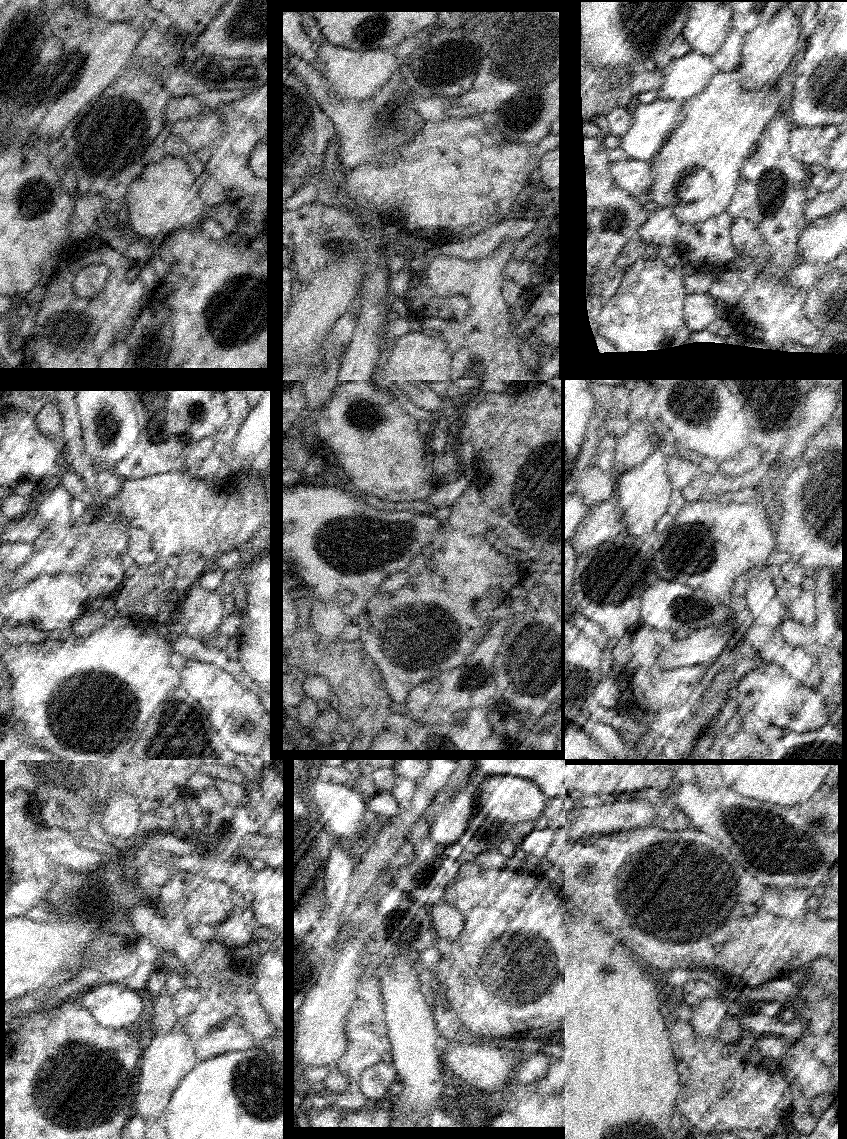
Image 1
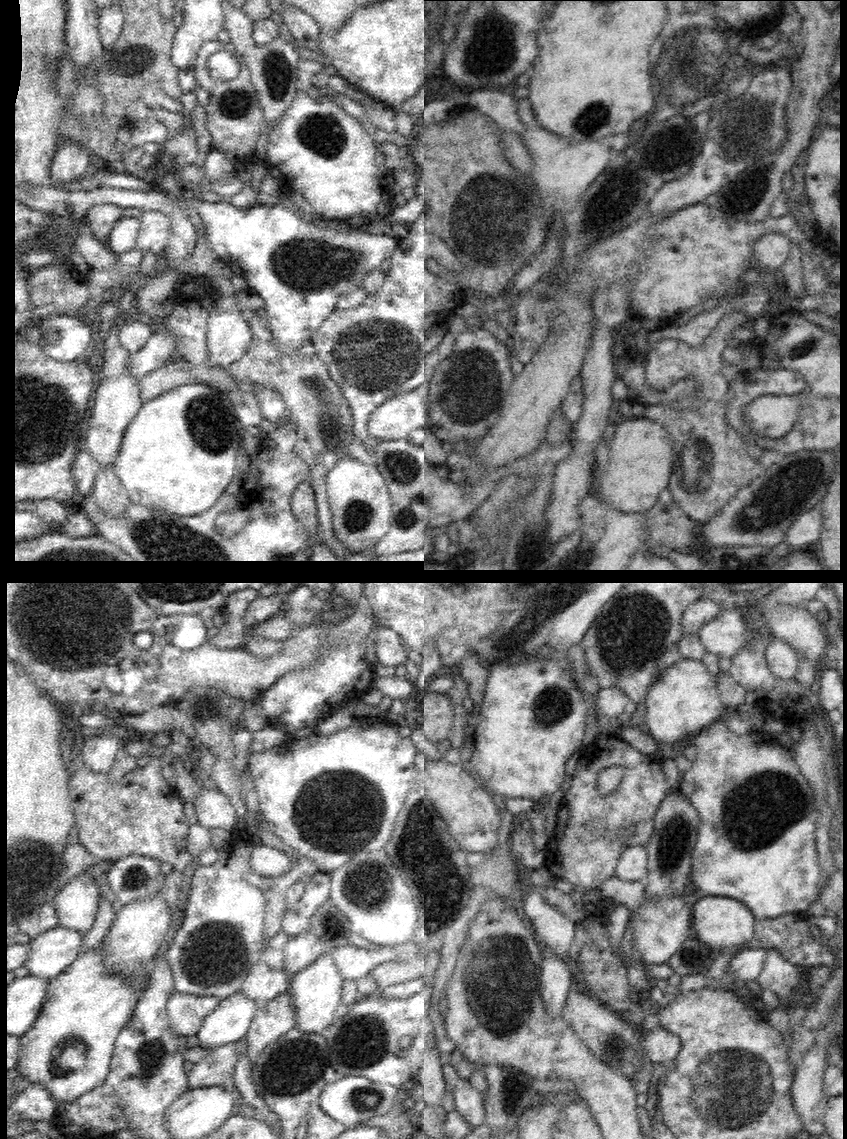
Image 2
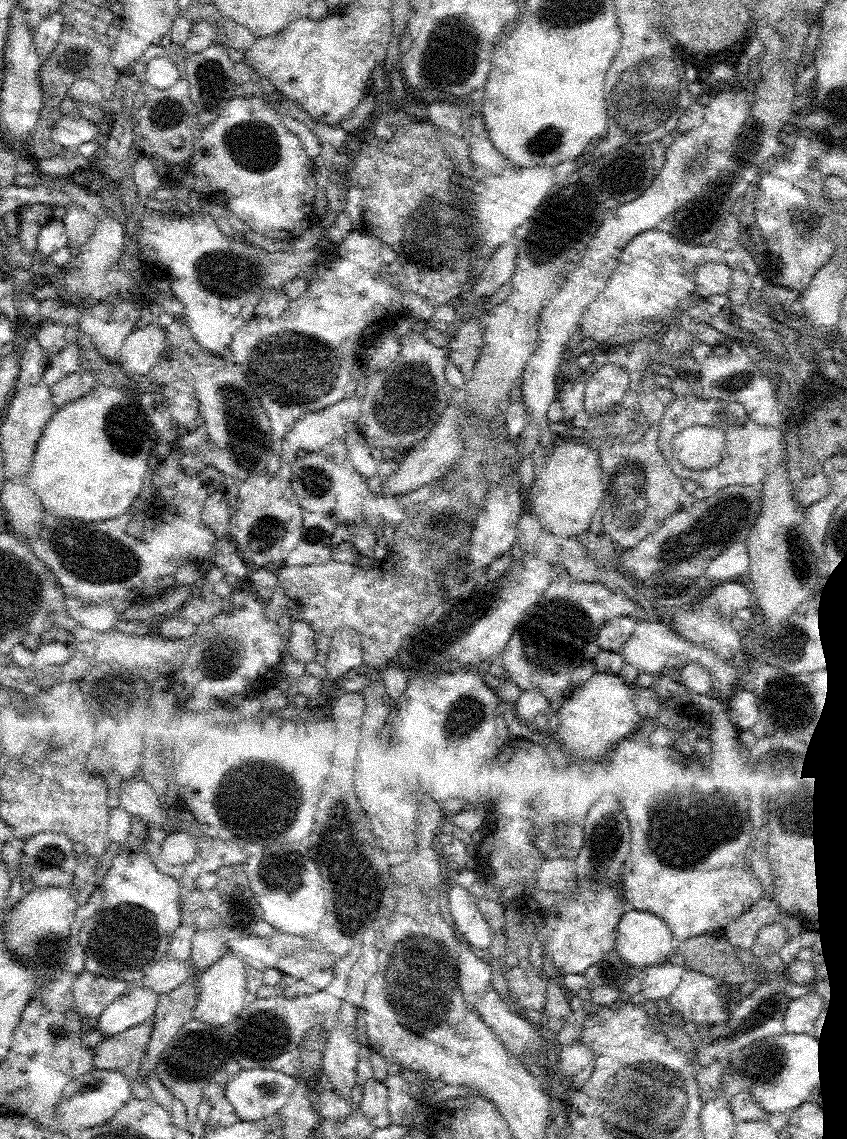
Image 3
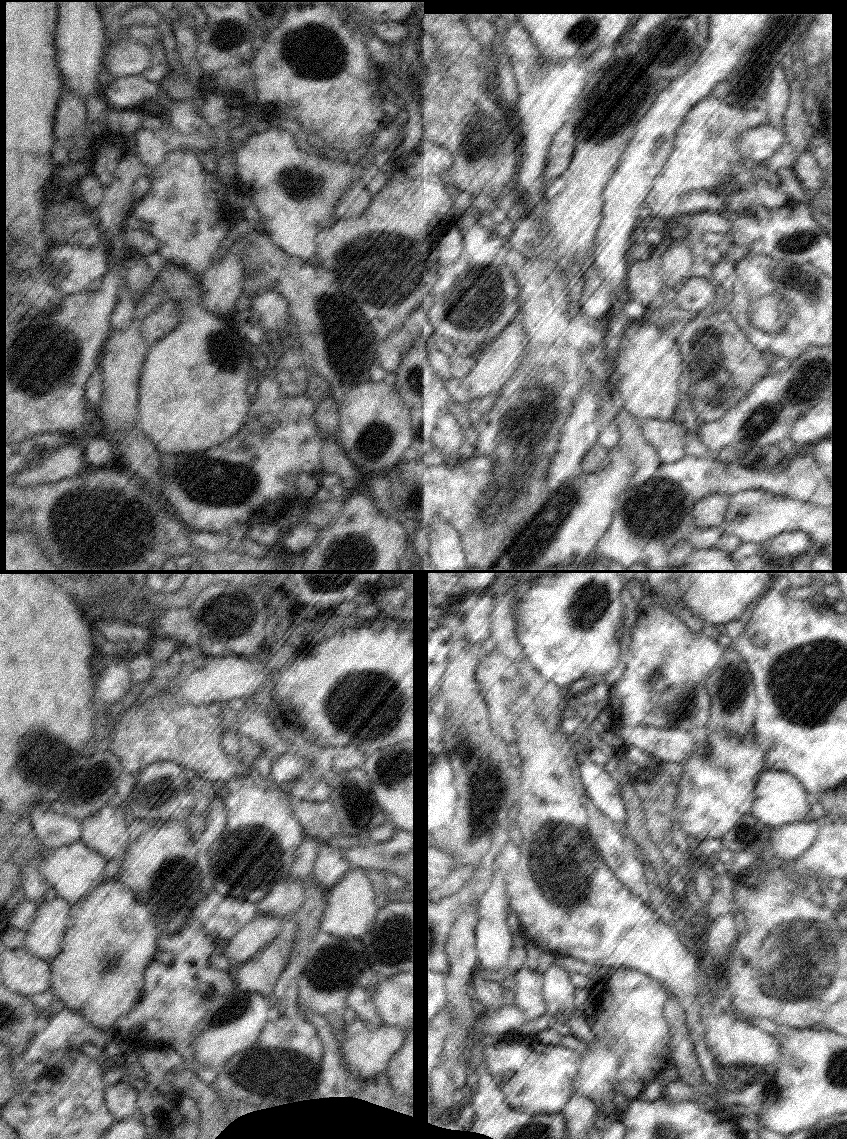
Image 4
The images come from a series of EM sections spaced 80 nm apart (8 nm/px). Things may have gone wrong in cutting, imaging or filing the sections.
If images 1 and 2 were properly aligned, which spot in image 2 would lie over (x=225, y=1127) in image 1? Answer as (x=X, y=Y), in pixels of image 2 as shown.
(x=175, y=460)

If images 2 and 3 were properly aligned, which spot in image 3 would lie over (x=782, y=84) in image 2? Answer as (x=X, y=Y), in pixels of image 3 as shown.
(x=737, y=115)

